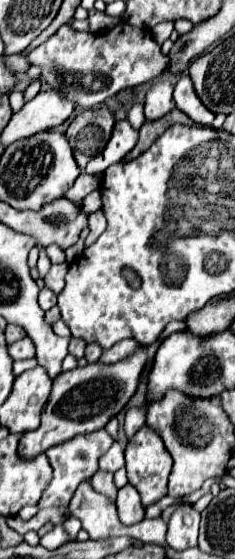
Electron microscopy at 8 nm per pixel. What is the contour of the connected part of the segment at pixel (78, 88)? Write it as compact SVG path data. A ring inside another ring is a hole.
M120 21L104 35L80 33L64 25L46 43L30 51L28 59L32 65L42 67L42 77L54 89L60 89L64 97L84 109L104 103L122 89L138 87L160 77L170 63L160 53L160 45L152 39L150 31L130 27L126 21Z

